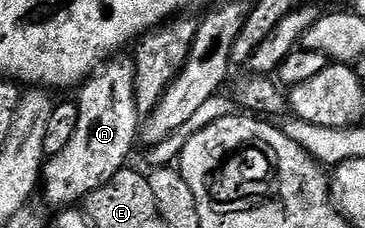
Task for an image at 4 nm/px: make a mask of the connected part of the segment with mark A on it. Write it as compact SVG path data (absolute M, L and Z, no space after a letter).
M112 57L79 88L80 112L78 129L62 153L51 156L42 172L42 195L55 209L68 209L79 204L94 189L106 185L114 173L125 170L128 154L142 131L142 116L136 108L136 65L131 58Z

